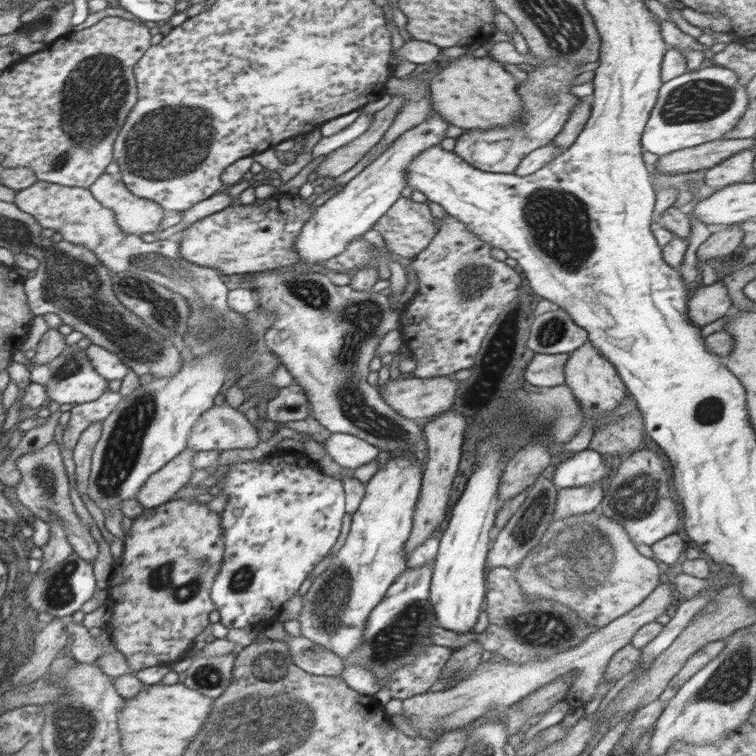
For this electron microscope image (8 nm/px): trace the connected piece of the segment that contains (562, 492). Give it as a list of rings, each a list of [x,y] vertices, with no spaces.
[[[595,482],[590,486],[576,486],[560,489],[556,497],[553,520],[560,520],[575,514],[586,514],[600,506],[604,496],[602,482]]]

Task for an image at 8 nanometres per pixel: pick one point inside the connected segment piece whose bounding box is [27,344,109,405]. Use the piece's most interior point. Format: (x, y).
(71, 378)

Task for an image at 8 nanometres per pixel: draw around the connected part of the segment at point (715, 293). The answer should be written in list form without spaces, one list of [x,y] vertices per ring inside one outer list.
[[[718,280],[692,291],[687,298],[687,308],[688,320],[701,328],[723,318],[732,308],[729,285]]]

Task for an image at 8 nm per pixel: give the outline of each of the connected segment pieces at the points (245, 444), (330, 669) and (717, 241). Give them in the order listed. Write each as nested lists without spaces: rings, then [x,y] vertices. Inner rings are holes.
[[[227,403],[204,411],[190,430],[186,446],[190,450],[253,449],[259,442],[257,428]]]
[[[272,624],[264,630],[265,637],[284,641],[290,647],[291,659],[302,670],[316,676],[341,676],[344,662],[339,655],[323,646],[318,646],[311,639],[304,636],[293,637],[289,635],[282,624]]]
[[[741,223],[724,225],[721,230],[712,232],[710,237],[700,244],[697,249],[697,262],[705,262],[708,259],[728,262],[732,252],[740,246],[742,241]]]

